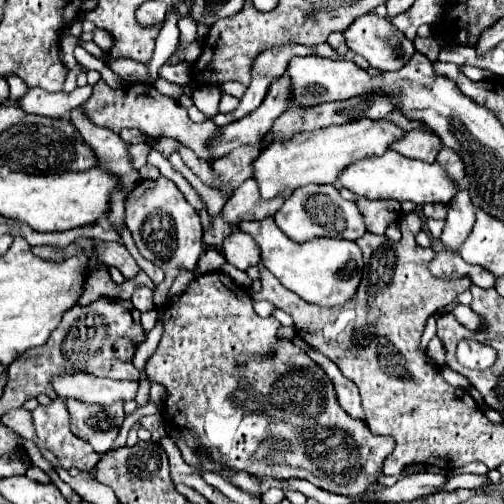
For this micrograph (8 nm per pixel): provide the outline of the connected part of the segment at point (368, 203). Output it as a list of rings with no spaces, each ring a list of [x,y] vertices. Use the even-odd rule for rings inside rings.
[[[342,188],[340,194],[344,200],[352,200],[358,206],[358,210],[364,216],[368,232],[384,234],[390,222],[396,222],[400,218],[400,202],[396,200],[368,200],[368,198],[356,196],[346,188]]]

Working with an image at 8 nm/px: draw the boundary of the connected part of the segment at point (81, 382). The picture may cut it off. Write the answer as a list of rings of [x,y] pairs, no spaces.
[[[76,372],[76,374],[54,376],[52,388],[58,392],[58,396],[64,398],[78,398],[84,402],[108,406],[116,400],[134,400],[138,382],[110,380],[110,378],[92,376],[88,372]]]

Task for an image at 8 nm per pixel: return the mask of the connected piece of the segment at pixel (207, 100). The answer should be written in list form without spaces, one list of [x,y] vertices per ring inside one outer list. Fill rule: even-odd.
[[[202,86],[202,88],[196,88],[196,92],[192,92],[192,100],[194,100],[194,106],[198,110],[202,110],[208,118],[216,116],[218,114],[218,102],[220,102],[220,88],[208,88],[208,86]]]

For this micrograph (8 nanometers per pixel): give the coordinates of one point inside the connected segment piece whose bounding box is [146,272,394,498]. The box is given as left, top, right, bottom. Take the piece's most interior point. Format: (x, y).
(256, 403)

